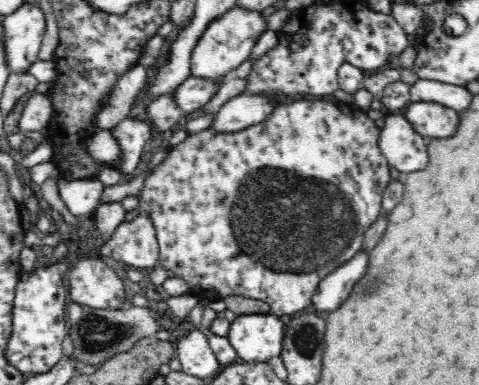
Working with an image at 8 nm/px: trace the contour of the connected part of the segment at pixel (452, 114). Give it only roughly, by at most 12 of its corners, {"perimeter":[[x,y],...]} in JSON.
{"perimeter":[[411,103],[401,114],[428,140],[452,138],[461,114]]}

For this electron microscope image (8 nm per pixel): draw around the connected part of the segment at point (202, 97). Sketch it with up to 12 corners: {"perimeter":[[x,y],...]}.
{"perimeter":[[190,76],[171,94],[183,115],[207,104],[220,84]]}

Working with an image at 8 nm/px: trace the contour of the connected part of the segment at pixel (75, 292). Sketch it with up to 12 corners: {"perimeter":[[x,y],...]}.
{"perimeter":[[80,259],[66,278],[72,300],[95,309],[125,306],[118,272]]}

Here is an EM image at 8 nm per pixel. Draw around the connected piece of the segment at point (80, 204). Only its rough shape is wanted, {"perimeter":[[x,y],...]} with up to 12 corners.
{"perimeter":[[95,177],[58,178],[58,194],[76,217],[89,216],[106,187]]}

